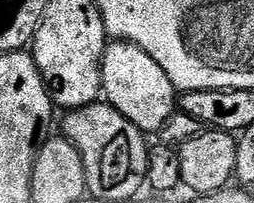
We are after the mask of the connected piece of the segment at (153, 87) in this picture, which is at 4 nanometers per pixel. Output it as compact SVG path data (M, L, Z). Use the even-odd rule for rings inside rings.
M113 42L104 52L102 65L103 98L122 117L126 117L145 135L157 134L178 111L176 86L166 77L162 65L132 43Z

